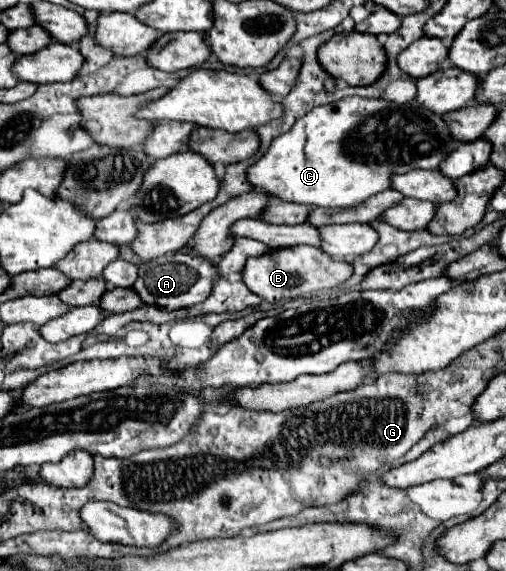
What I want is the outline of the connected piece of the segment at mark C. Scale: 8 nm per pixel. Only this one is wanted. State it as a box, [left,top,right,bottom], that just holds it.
[247,97,459,207]

